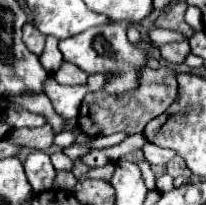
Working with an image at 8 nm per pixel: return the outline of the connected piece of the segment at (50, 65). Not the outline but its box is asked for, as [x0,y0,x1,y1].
[40,38,62,74]

